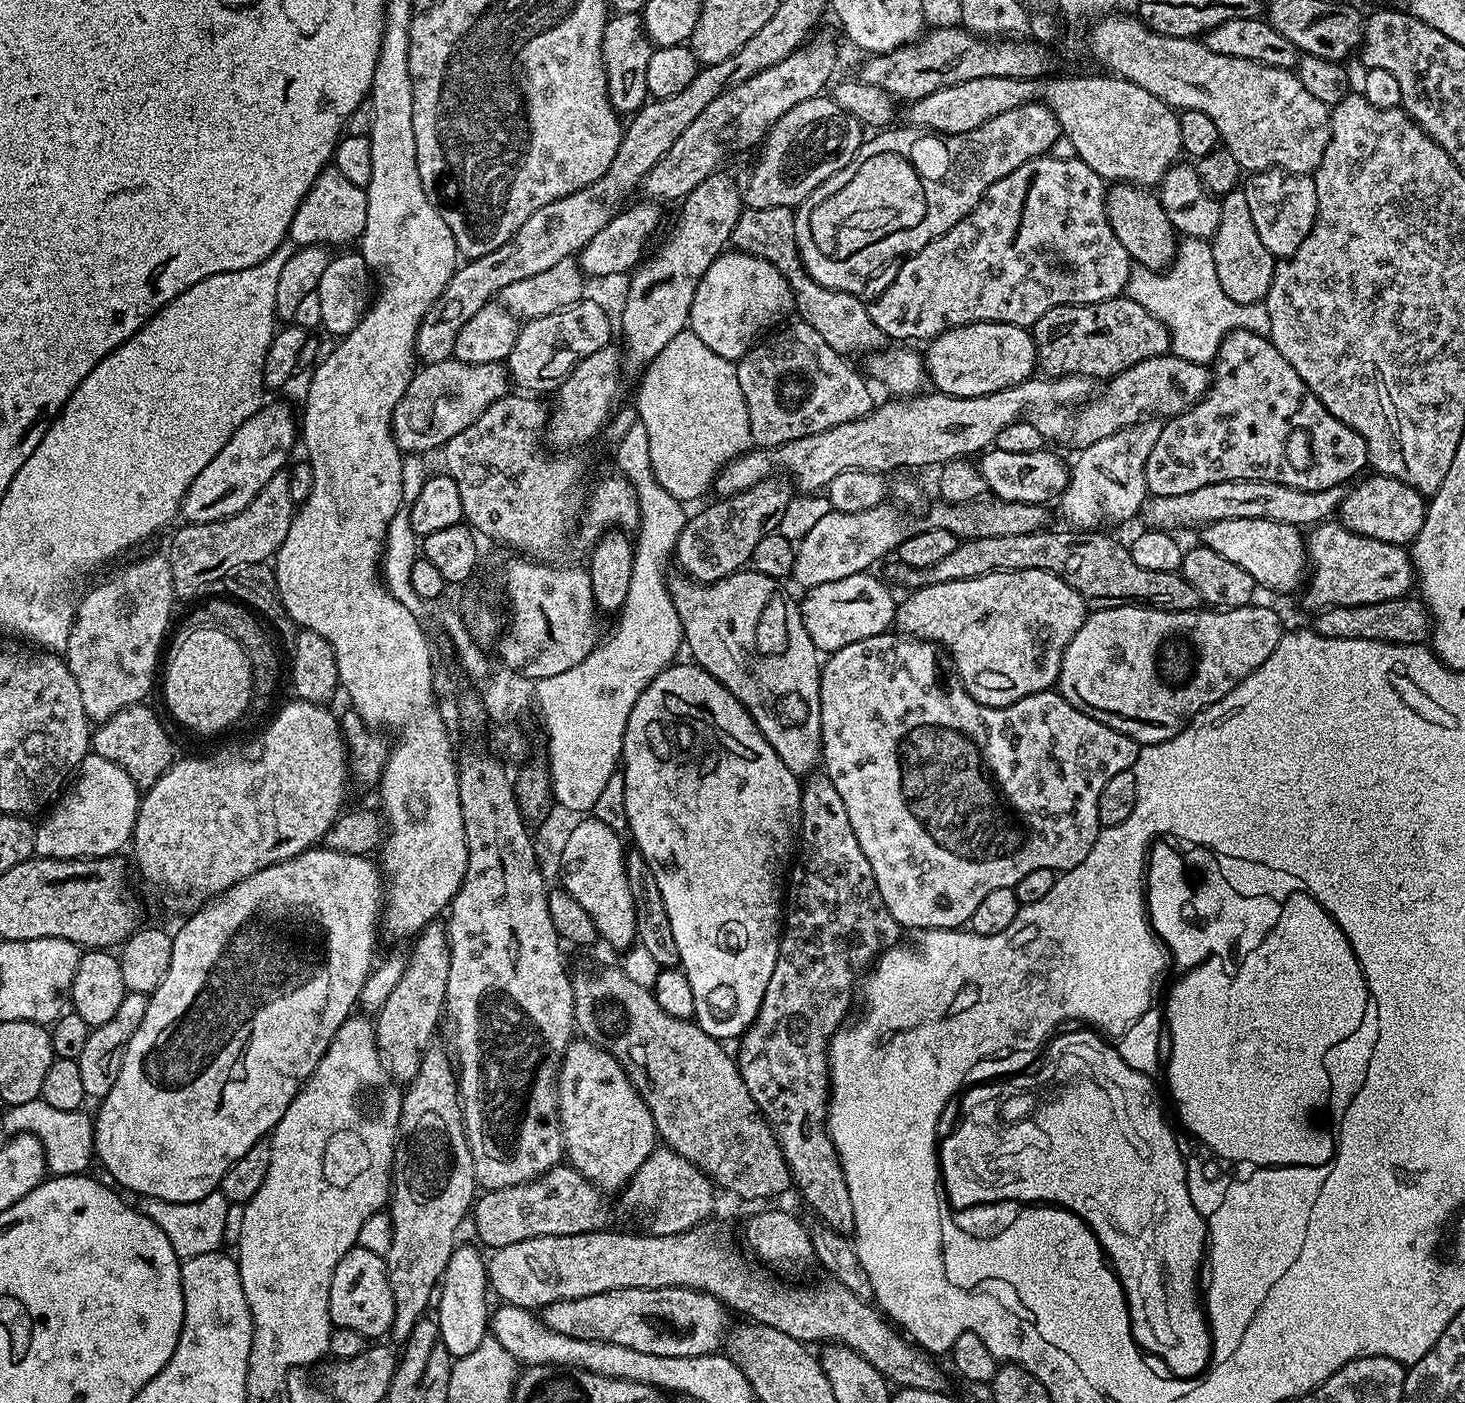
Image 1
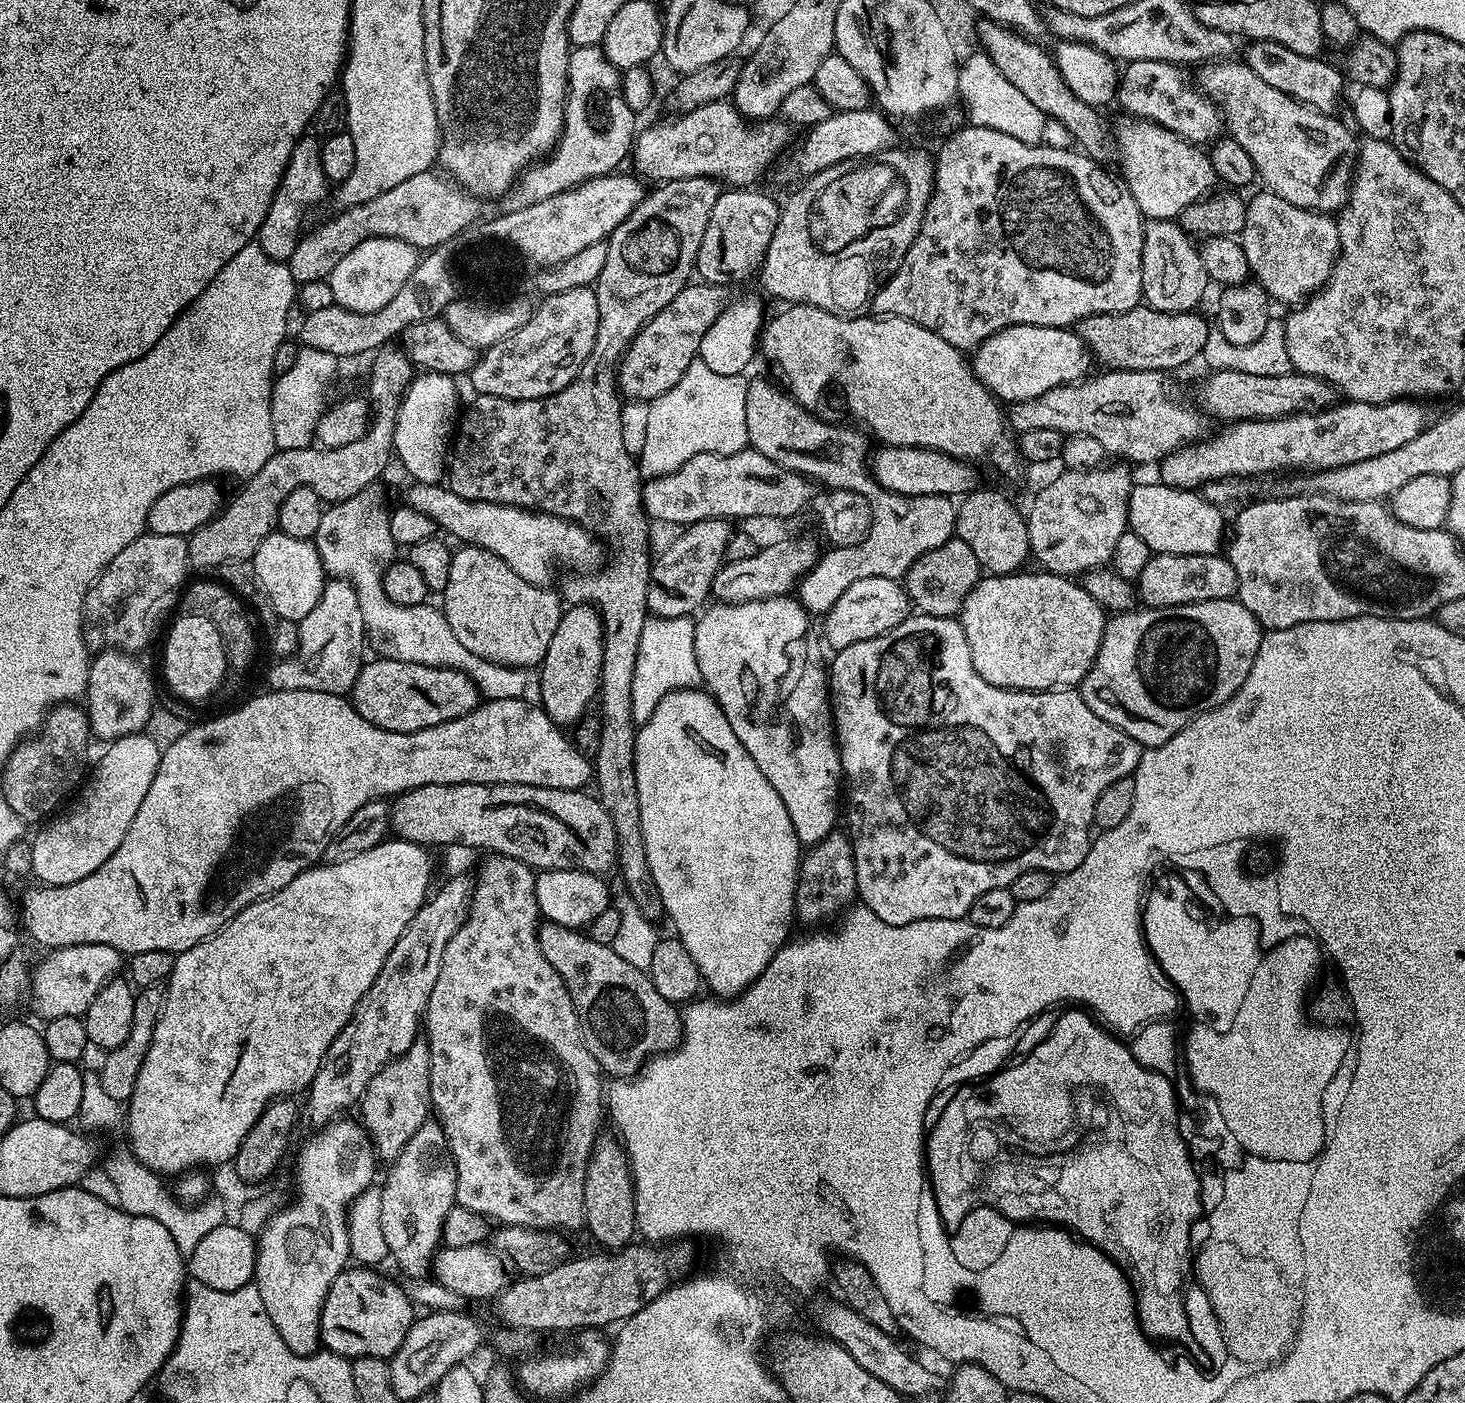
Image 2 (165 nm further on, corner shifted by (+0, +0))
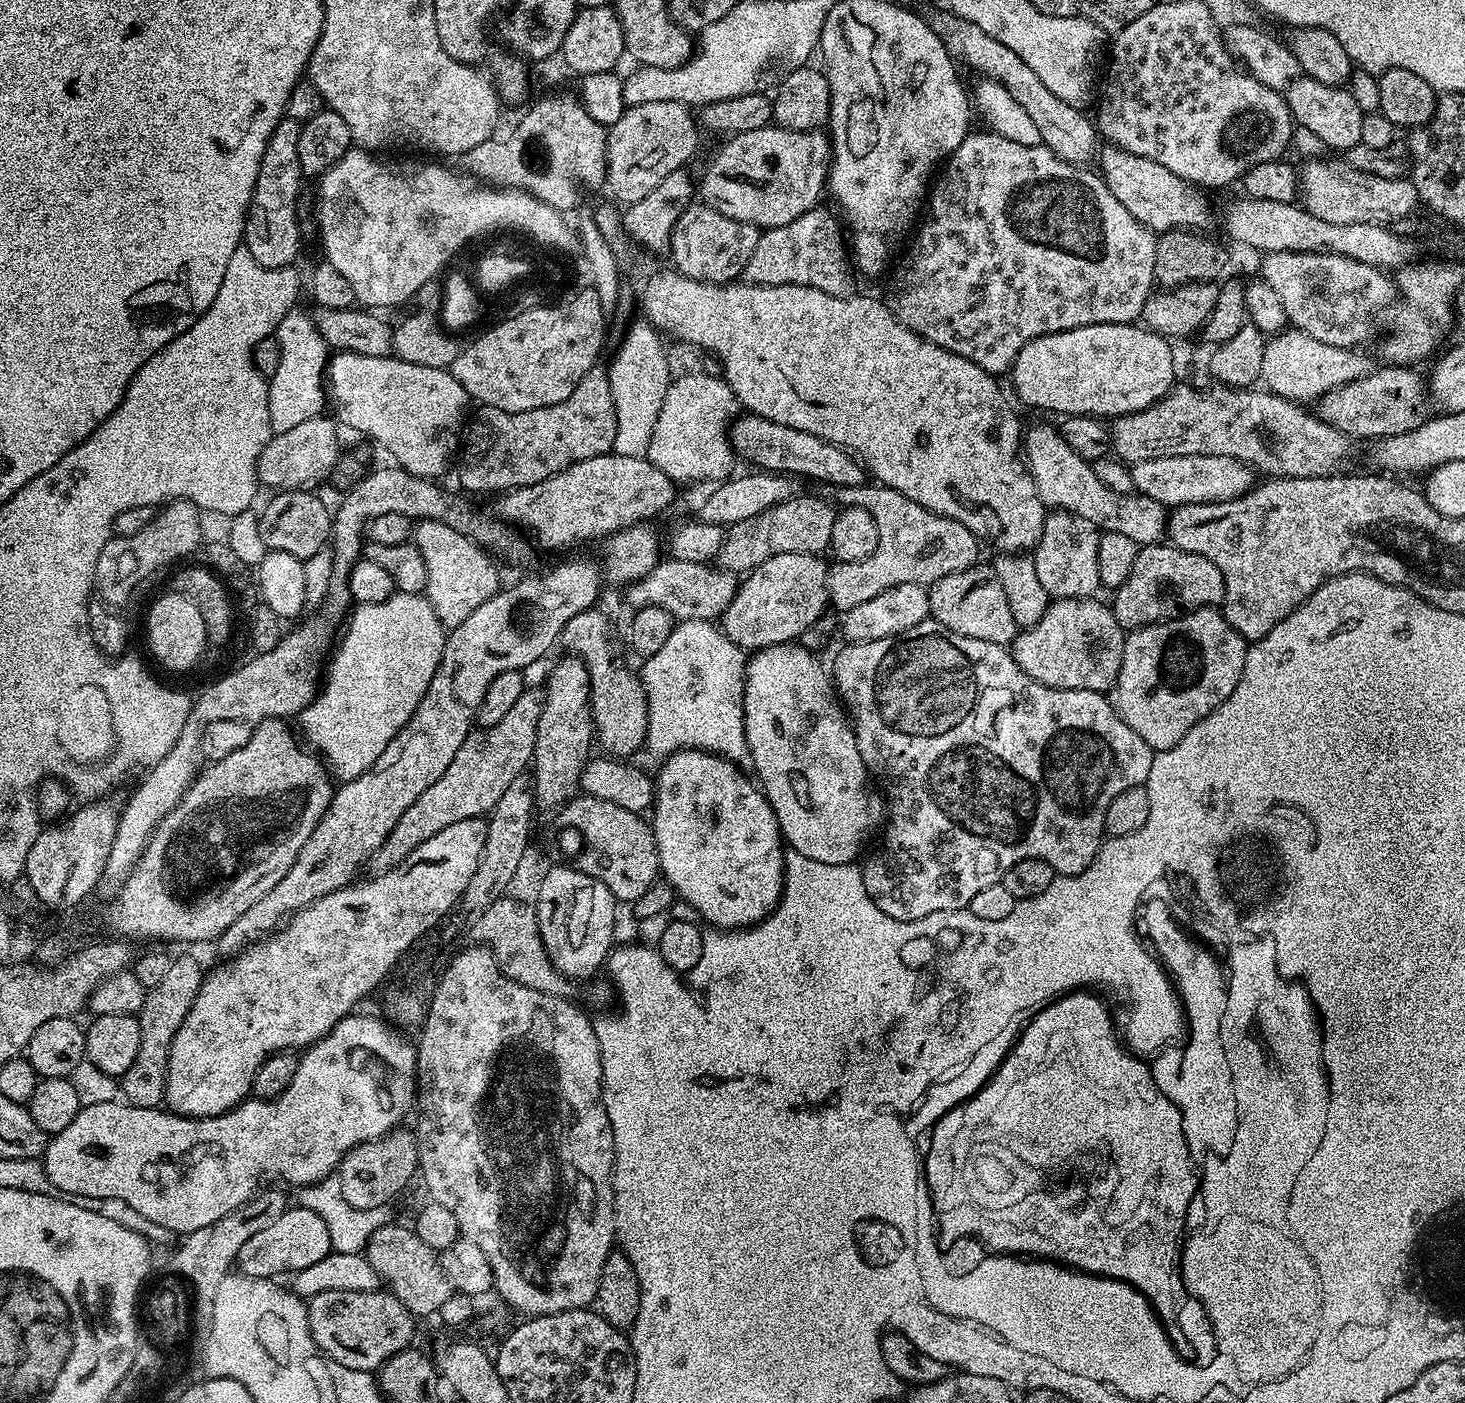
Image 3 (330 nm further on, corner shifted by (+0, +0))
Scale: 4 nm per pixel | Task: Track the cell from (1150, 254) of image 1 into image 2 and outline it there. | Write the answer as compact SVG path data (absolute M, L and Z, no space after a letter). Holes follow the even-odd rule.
M1148 220L1145 223L1142 238L1142 286L1144 287L1143 303L1154 310L1190 312L1201 307L1200 299L1203 298L1204 291L1210 288L1206 266L1202 266L1200 249L1194 243L1193 237L1183 232L1176 220Z

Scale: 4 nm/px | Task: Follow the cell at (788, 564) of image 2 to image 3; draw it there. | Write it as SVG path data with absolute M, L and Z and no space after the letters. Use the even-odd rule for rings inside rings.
M664 558L654 566L654 570L650 570L650 574L646 574L634 584L627 585L626 592L633 609L662 608L677 621L715 621L723 617L724 611L734 598L737 587L737 573L725 571L720 566Z

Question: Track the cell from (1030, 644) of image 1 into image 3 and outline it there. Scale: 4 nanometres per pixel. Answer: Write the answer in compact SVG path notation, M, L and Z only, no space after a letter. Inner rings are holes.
M1096 598L1053 599L1036 625L1017 631L1010 651L1021 670L1048 688L1081 688L1108 694L1122 666L1125 635L1107 603L1099 604Z

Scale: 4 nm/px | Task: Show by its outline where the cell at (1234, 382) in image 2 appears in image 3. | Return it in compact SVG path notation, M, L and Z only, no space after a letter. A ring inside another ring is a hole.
M1380 366L1380 369L1370 370L1362 378L1352 380L1349 384L1338 386L1330 390L1314 404L1314 415L1319 420L1334 426L1340 432L1345 432L1349 438L1357 438L1375 442L1382 436L1393 436L1394 434L1406 434L1418 426L1422 426L1424 421L1429 419L1430 393L1425 377L1420 377L1416 373L1417 369L1412 366Z

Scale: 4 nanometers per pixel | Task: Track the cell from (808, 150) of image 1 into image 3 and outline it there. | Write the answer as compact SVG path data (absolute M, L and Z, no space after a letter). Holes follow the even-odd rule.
M642 102L625 107L622 118L608 128L608 179L607 191L612 191L616 200L621 200L621 205L627 206L646 198L662 178L681 171L684 163L696 152L700 144L702 129L694 115L693 109L682 102Z

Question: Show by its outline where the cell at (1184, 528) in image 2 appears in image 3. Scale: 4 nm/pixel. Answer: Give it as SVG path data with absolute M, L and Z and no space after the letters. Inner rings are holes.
M1036 424L1029 432L1027 429L1022 436L1022 456L1045 509L1072 512L1086 518L1086 522L1098 530L1126 534L1126 538L1134 538L1141 546L1159 544L1165 539L1169 513L1164 505L1139 494L1114 494L1110 486L1102 486L1091 463L1078 458L1078 454L1066 446L1053 425L1051 428L1048 424Z

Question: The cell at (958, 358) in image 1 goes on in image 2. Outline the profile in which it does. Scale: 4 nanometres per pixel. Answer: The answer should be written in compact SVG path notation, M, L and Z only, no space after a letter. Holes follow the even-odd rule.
M1010 326L979 344L970 363L973 374L997 400L1021 404L1024 400L1038 398L1038 394L1046 394L1046 390L1085 379L1090 372L1090 353L1079 331L1071 327Z

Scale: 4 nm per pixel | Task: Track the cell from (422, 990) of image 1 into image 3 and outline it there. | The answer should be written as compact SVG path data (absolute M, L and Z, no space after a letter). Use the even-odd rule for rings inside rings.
M404 1126L393 1128L384 1136L365 1144L356 1144L340 1159L338 1175L342 1182L342 1198L358 1210L374 1210L391 1205L391 1200L407 1186L418 1172L420 1159L416 1138Z

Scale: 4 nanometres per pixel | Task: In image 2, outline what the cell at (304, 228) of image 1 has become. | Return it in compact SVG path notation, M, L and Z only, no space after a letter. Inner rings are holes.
M305 134L294 146L290 154L290 162L286 162L286 170L280 179L278 190L270 202L270 210L266 210L266 218L258 233L258 243L267 256L275 260L288 261L296 243L300 241L304 219L315 204L320 204L330 192L330 182L322 170L321 141L315 135Z

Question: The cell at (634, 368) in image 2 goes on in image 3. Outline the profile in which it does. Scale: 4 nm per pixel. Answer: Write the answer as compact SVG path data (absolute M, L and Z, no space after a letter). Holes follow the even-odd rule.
M824 207L811 208L786 226L761 231L758 246L754 246L754 254L744 267L743 279L750 284L797 284L814 286L814 290L835 296L849 295L853 291L854 268L850 263L846 236L845 233L844 236L840 233L840 228L832 217L833 209Z

